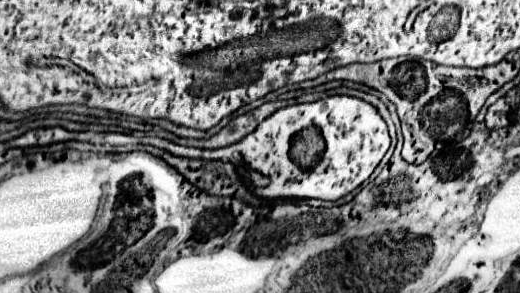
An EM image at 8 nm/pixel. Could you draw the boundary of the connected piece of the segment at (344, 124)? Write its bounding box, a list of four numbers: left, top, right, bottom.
[125,95,391,201]

